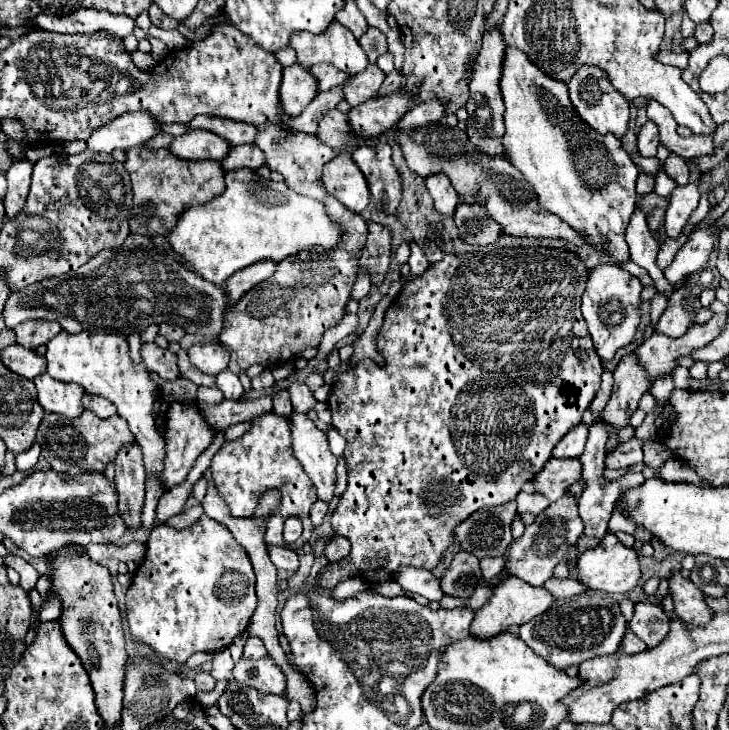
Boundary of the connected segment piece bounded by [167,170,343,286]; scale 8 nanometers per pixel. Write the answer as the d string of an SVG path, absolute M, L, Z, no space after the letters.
M235 170L225 174L227 190L225 194L213 198L211 202L203 206L191 206L187 208L175 226L175 230L167 236L173 250L185 256L185 260L195 268L197 274L207 278L213 284L223 284L231 274L237 270L243 270L255 262L261 260L273 260L281 262L283 258L295 256L301 250L309 250L311 246L321 246L325 250L337 248L343 236L343 226L333 222L333 218L327 214L325 206L319 200L305 198L293 190L287 188L285 182L273 182L273 180L257 180L247 176L247 170Z

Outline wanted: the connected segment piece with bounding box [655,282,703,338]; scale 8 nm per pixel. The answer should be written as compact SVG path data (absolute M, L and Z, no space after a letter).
M691 282L677 286L669 298L669 306L657 320L655 330L671 338L683 336L693 326L695 312L701 310L701 302L699 302L701 290L703 288L699 284L691 284Z

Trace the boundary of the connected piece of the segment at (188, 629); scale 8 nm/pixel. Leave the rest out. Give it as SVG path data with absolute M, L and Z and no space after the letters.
M201 516L195 524L183 530L175 530L167 524L155 526L147 540L145 562L139 566L131 588L127 590L127 620L131 636L139 644L147 644L161 658L185 664L195 652L217 652L227 648L237 634L241 634L255 608L255 574L251 560L233 534L209 516Z

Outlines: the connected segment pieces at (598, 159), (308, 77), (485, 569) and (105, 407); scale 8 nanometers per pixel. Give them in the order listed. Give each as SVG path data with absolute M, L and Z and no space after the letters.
M513 46L505 48L499 86L507 108L505 110L507 132L503 136L507 158L515 168L523 172L525 180L535 188L541 208L557 214L563 222L567 222L577 232L585 232L585 238L593 248L607 250L617 258L619 264L629 262L631 258L629 258L629 246L625 242L625 228L635 208L635 200L637 200L635 180L639 172L637 166L633 166L629 154L623 150L621 142L613 134L599 136L595 130L587 128L573 110L573 104L569 102L567 84L545 76L541 70L537 70L531 64L531 60L519 48Z
M299 64L283 68L281 106L285 114L301 114L313 96L317 96L317 80L313 80L313 74L307 68L301 68Z
M499 556L499 558L485 558L485 560L481 560L483 578L485 578L485 580L497 578L497 576L501 574L503 566L505 566L505 558L501 558L501 556Z
M85 394L85 396L83 396L83 406L85 406L85 410L91 410L91 412L97 414L99 418L109 418L109 416L115 414L113 402L109 402L107 398L101 398L101 396Z

